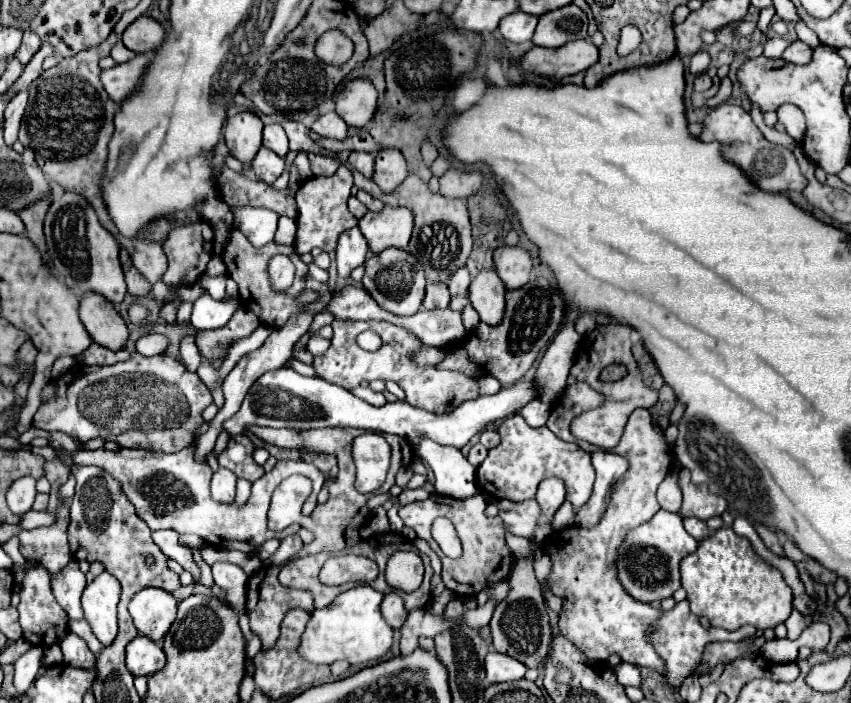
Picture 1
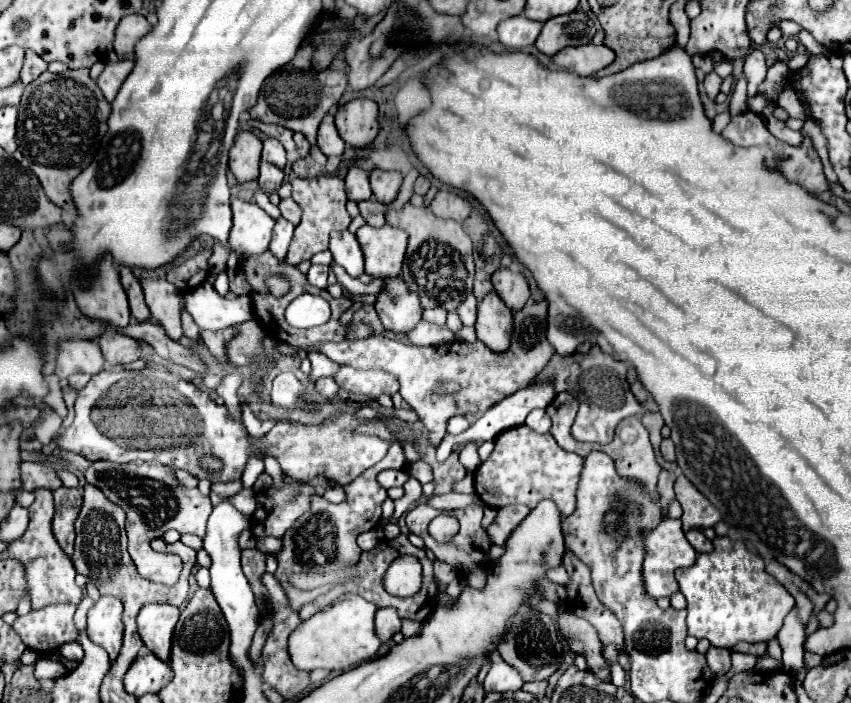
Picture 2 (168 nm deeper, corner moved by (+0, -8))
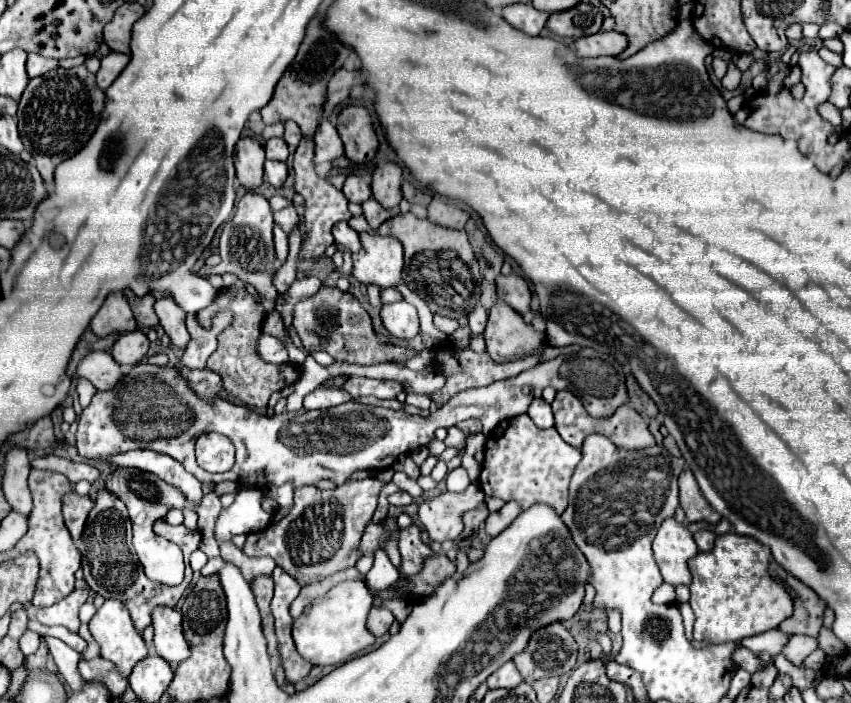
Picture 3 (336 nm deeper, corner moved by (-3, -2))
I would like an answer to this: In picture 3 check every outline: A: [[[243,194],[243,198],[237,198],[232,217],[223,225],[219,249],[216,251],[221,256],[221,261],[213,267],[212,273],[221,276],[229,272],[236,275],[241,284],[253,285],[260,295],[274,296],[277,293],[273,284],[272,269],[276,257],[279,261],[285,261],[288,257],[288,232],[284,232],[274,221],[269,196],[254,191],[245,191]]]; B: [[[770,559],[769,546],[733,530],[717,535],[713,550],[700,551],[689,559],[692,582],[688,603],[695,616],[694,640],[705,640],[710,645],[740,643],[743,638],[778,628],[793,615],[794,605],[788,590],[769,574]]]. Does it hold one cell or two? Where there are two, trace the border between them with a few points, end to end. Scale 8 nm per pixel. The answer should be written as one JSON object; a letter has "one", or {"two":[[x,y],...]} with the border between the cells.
{"A":{"two":[[275,222],[273,224],[273,248],[276,256]]},"B":"one"}

